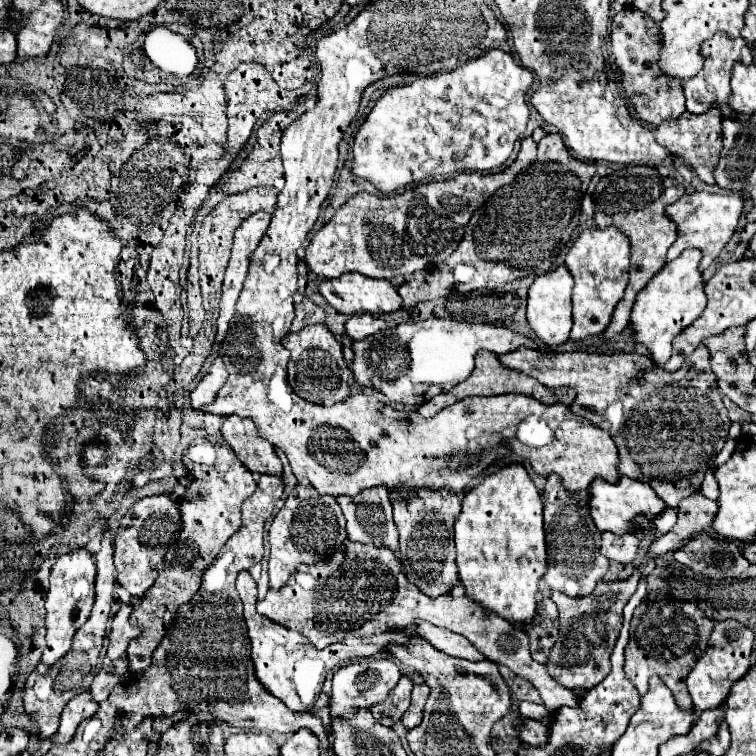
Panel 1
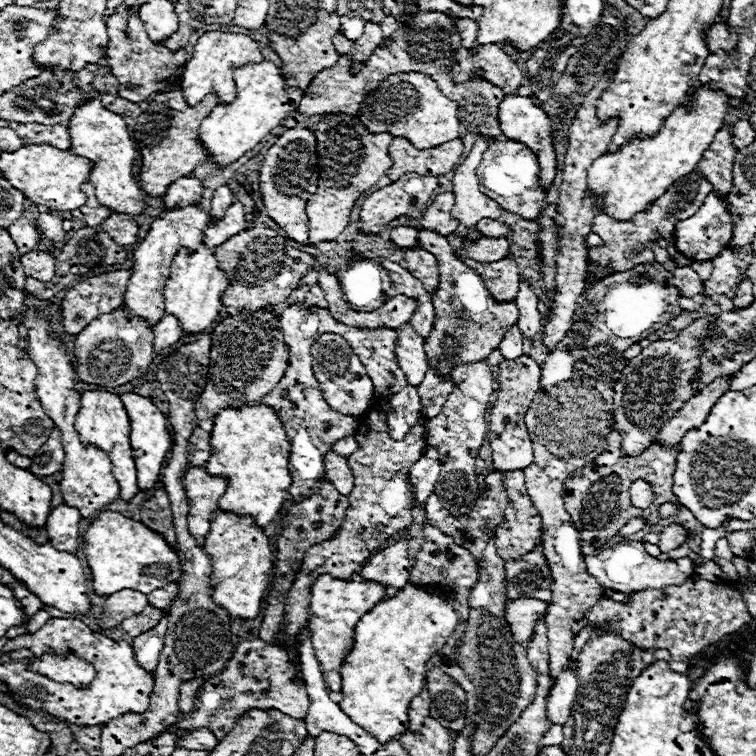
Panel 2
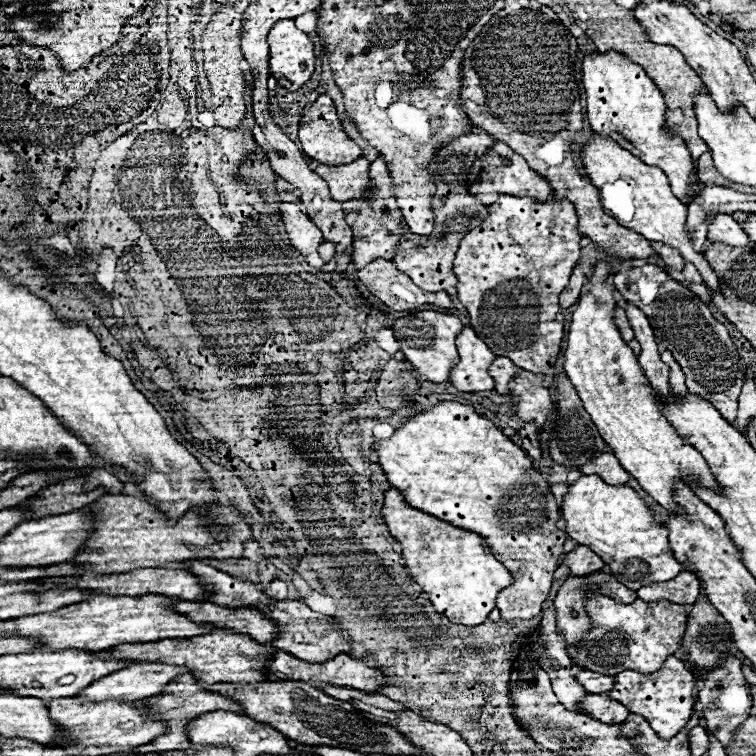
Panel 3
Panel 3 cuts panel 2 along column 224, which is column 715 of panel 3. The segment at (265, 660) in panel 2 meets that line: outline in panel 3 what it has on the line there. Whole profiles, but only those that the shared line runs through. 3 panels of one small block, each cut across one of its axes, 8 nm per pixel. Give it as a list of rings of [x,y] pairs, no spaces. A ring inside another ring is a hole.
[[[726,656],[714,670],[710,670],[706,676],[704,676],[704,688],[700,690],[698,694],[698,702],[700,704],[708,704],[708,708],[704,710],[704,718],[706,718],[706,724],[708,724],[708,730],[718,738],[722,740],[724,746],[728,746],[732,742],[732,734],[734,730],[738,728],[738,724],[742,720],[746,720],[750,708],[752,708],[752,698],[750,698],[750,692],[748,692],[748,682],[744,680],[742,676],[742,670],[740,670],[742,662],[734,656]]]

